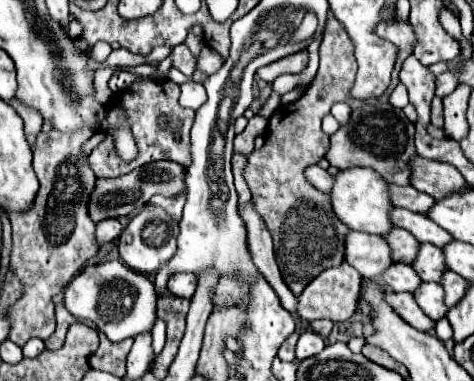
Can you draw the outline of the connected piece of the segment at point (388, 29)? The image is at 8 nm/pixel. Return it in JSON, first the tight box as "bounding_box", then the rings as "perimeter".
{"bounding_box":[375,21,415,102],"perimeter":[[[397,21],[389,24],[383,22],[378,23],[375,27],[375,33],[382,39],[393,43],[399,49],[391,76],[391,83],[380,98],[383,102],[388,102],[391,93],[400,82],[399,72],[403,61],[413,53],[413,47],[415,47],[415,34],[409,23],[399,23]]]}

